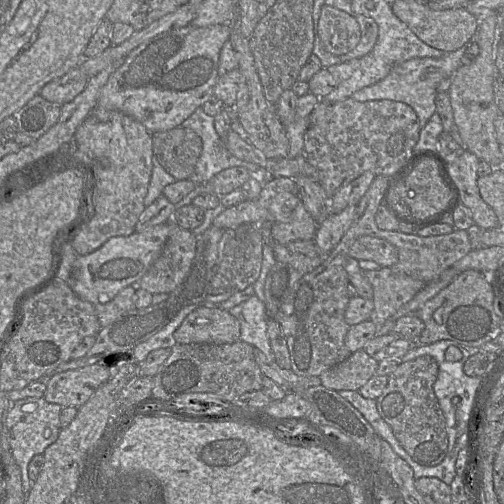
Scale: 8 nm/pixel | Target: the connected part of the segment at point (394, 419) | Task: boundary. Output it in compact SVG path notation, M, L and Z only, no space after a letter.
M422 356L408 362L402 362L388 375L387 386L376 399L380 416L391 427L400 445L416 463L426 467L440 464L445 458L448 448L445 417L433 390L437 376L438 365L430 356Z

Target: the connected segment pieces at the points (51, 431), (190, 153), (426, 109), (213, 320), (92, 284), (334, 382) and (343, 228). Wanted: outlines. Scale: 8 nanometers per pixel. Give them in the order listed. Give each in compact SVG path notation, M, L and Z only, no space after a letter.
M29 397L13 403L6 417L8 441L12 454L21 471L22 486L26 495L30 492L33 482L28 475L28 465L37 454L43 454L45 449L53 444L61 431L60 413L62 406L47 402L44 397Z
M189 128L152 133L153 155L176 180L190 179L202 151L202 141Z
M466 46L445 54L441 58L413 58L395 65L390 73L379 82L362 88L352 94L352 98L359 102L374 100L392 100L409 105L416 113L419 124L423 128L430 117L436 112L435 98L437 86L445 78L452 78L461 66L461 59Z
M200 306L187 315L173 336L177 344L229 344L240 340L240 323L227 310Z
M161 223L143 232L134 232L129 236L115 236L101 247L87 255L78 255L67 283L81 299L96 304L105 304L119 291L138 281L160 256L169 233L169 224Z
M358 350L319 378L321 385L334 391L358 391L375 375L378 362L364 350Z
M350 205L338 214L328 214L318 224L314 242L321 255L327 256L340 242L354 219L357 205Z

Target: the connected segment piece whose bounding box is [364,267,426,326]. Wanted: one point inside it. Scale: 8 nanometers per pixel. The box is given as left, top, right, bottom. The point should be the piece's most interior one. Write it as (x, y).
(391, 290)

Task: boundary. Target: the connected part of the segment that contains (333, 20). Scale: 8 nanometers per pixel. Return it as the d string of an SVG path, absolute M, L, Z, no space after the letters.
M329 5L321 8L318 34L323 48L335 56L353 50L361 38L356 18Z

